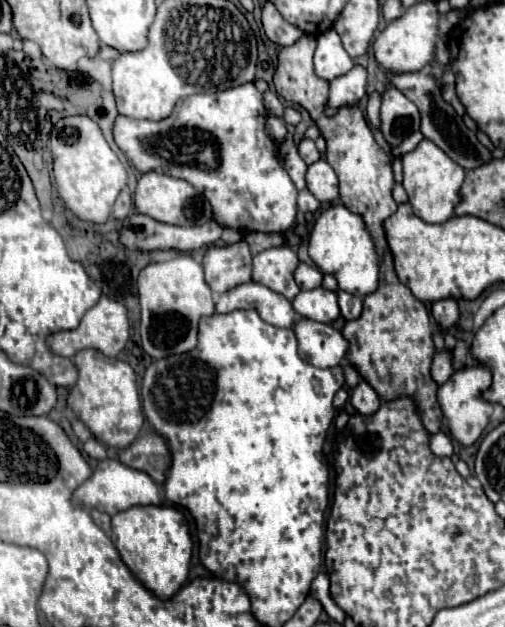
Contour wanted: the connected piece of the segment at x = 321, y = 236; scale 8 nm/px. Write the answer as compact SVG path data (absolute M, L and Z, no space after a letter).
M343 204L327 208L315 222L309 236L309 256L321 272L335 276L339 290L345 290L353 296L367 296L377 290L379 284L379 264L373 240L361 220Z

